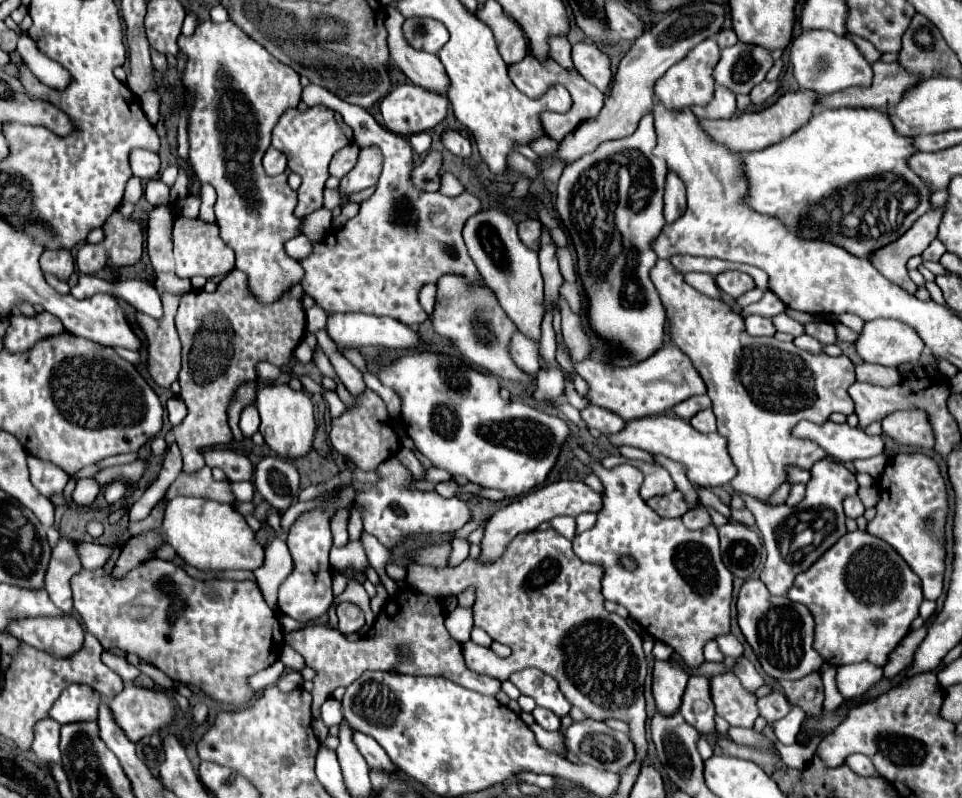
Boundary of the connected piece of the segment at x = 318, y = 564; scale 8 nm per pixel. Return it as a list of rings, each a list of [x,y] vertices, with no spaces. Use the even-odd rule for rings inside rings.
[[[307,511],[303,513],[293,527],[289,529],[289,551],[295,553],[295,569],[293,573],[279,585],[279,609],[281,613],[297,619],[311,621],[327,613],[333,603],[331,593],[331,565],[329,565],[329,549],[331,549],[331,529],[329,529],[329,513],[327,511]]]

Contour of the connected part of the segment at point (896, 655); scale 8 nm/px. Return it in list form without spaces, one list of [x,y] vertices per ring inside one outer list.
[[[921,627],[921,629],[917,629],[917,631],[909,631],[909,633],[901,639],[901,643],[897,645],[897,649],[889,655],[887,665],[883,667],[886,678],[892,678],[893,675],[901,673],[901,671],[913,661],[913,653],[915,653],[917,645],[923,641],[925,633],[927,633],[927,627]]]

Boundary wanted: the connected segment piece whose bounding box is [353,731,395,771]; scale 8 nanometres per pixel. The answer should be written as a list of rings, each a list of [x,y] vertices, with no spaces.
[[[355,731],[353,743],[359,747],[359,753],[363,755],[363,759],[367,761],[369,767],[383,769],[383,771],[395,771],[395,765],[391,763],[389,755],[383,751],[383,747],[373,737]]]

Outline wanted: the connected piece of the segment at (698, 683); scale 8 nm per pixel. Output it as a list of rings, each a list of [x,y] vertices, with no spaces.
[[[691,677],[691,685],[683,693],[683,703],[679,707],[683,719],[693,725],[701,735],[715,735],[715,709],[709,695],[709,679]]]

